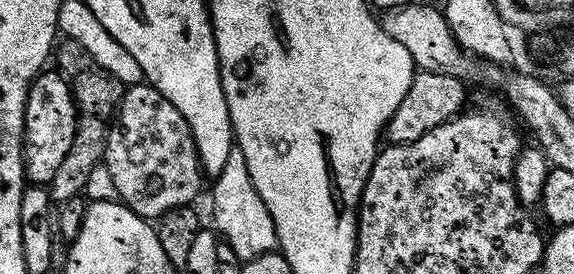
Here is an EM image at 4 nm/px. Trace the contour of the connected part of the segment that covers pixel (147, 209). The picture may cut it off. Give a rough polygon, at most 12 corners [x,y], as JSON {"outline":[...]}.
{"outline":[[147,82],[125,87],[102,163],[149,222],[191,205],[190,126]]}

